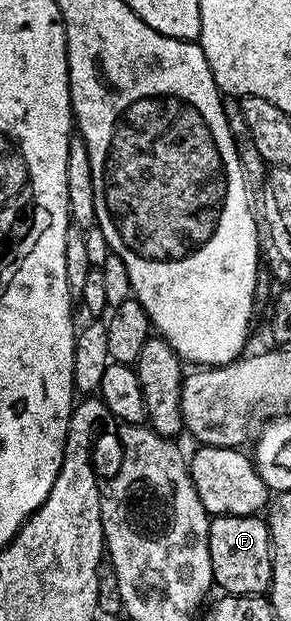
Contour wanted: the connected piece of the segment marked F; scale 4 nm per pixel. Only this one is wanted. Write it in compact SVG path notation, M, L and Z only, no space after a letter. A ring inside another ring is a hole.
M261 515L256 516L215 516L210 522L210 557L212 558L212 574L214 583L227 596L260 596L269 593L270 580L274 577L274 558L270 546L270 526Z

